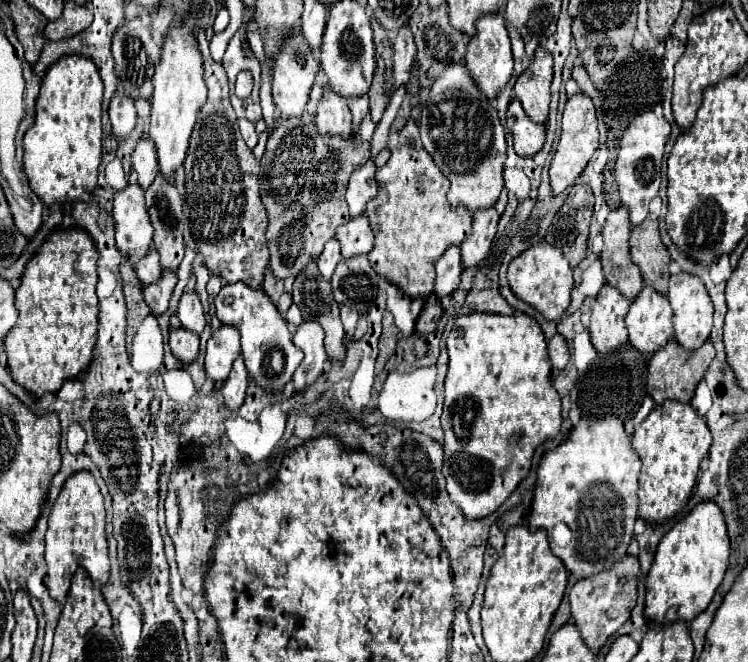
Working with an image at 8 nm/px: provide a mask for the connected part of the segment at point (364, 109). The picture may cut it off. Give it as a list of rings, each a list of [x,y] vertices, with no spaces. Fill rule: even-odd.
[[[367,96],[351,98],[351,100],[349,100],[349,108],[351,108],[351,114],[353,114],[353,136],[355,136],[355,140],[359,140],[357,126],[359,126],[359,122],[361,122],[361,118],[369,112],[369,100],[367,100]]]

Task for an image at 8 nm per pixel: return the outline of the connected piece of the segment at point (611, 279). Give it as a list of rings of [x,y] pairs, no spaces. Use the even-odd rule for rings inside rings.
[[[627,208],[611,210],[603,228],[603,252],[601,264],[609,286],[617,288],[627,300],[635,300],[643,288],[639,268],[631,264],[629,256],[629,232],[631,224],[627,220]]]

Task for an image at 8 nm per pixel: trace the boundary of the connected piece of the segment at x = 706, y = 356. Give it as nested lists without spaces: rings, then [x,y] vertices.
[[[671,340],[659,352],[655,352],[651,362],[649,362],[646,391],[655,400],[655,404],[663,404],[663,400],[689,402],[695,394],[697,384],[701,382],[701,378],[705,376],[709,364],[713,362],[713,358],[715,358],[715,348],[709,340],[701,348],[697,348],[695,352],[683,352],[683,348],[679,348],[679,344],[675,344]]]

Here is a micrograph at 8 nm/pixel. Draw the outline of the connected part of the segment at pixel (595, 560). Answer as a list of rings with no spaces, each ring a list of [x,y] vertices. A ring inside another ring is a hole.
[[[581,418],[581,422],[571,430],[569,438],[559,444],[555,450],[551,452],[545,452],[545,456],[541,458],[539,462],[539,468],[537,468],[537,486],[535,486],[535,496],[533,496],[533,504],[531,504],[531,516],[529,516],[529,528],[535,532],[535,530],[547,530],[551,532],[555,528],[555,524],[563,522],[569,526],[573,538],[567,546],[557,546],[555,542],[551,544],[551,550],[561,558],[561,562],[565,564],[567,572],[575,574],[575,576],[593,576],[593,574],[599,574],[603,570],[611,570],[625,554],[627,554],[627,546],[633,538],[633,524],[637,520],[637,478],[639,478],[639,472],[641,472],[641,460],[637,456],[637,452],[633,450],[631,446],[631,438],[625,434],[625,428],[623,428],[623,422],[619,418]]]

